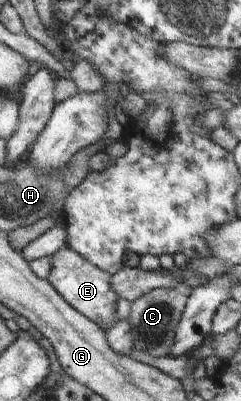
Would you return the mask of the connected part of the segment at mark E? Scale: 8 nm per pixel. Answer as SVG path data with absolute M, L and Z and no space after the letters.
M66 242L50 256L50 272L46 276L46 281L50 287L81 316L94 322L102 328L102 332L110 329L117 321L114 319L114 303L119 298L111 290L109 276L98 268L87 264L82 258L78 257Z

